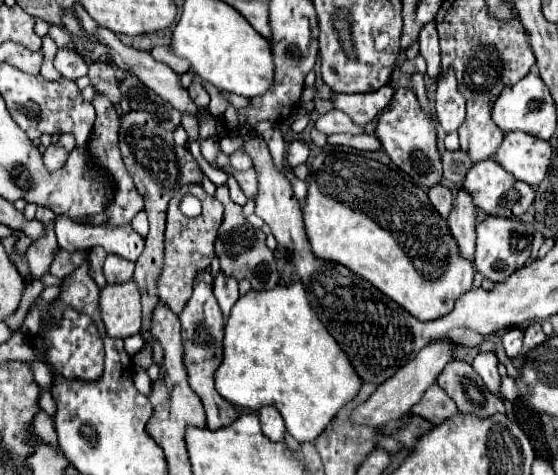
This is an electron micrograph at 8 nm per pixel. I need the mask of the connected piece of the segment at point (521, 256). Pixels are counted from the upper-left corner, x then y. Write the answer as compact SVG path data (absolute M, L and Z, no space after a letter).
M485 217L483 221L477 223L477 249L475 249L475 269L499 283L503 279L507 279L507 275L511 275L515 269L523 267L529 257L531 257L531 231L527 229L527 225L519 219L507 219L507 217Z

